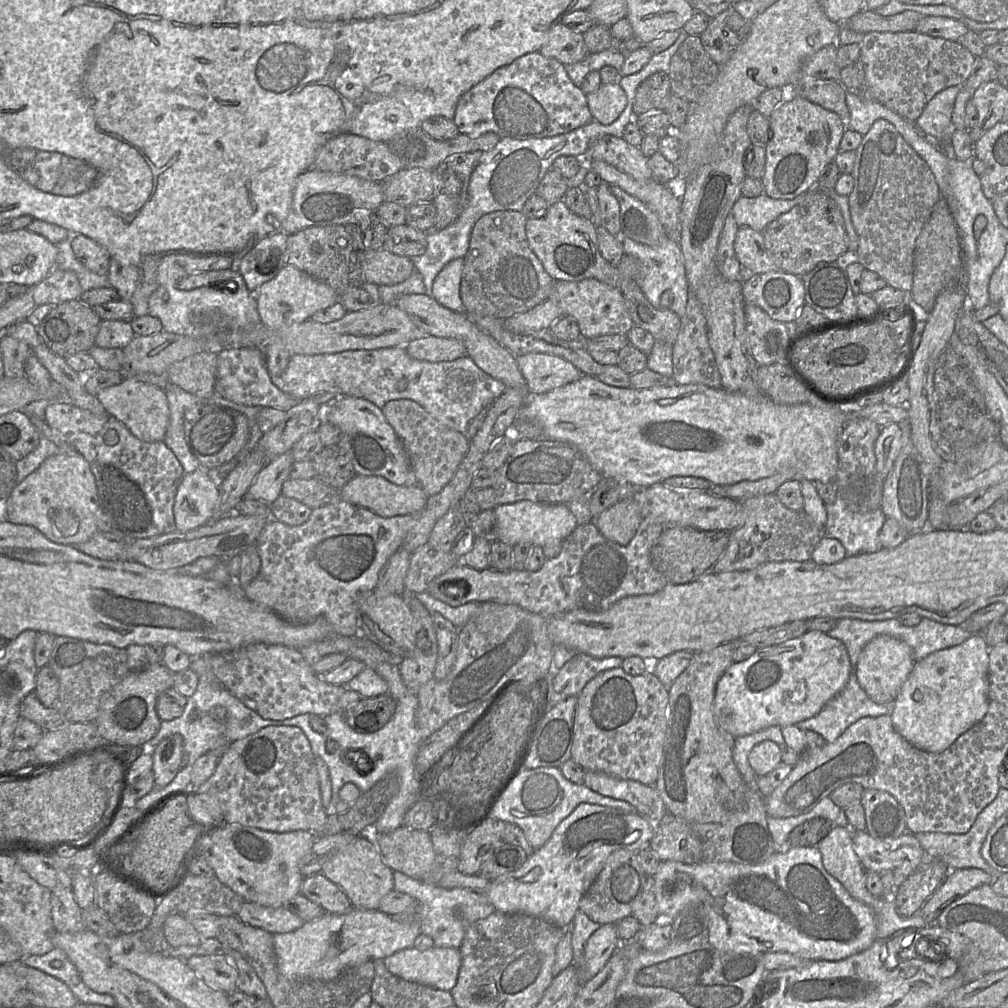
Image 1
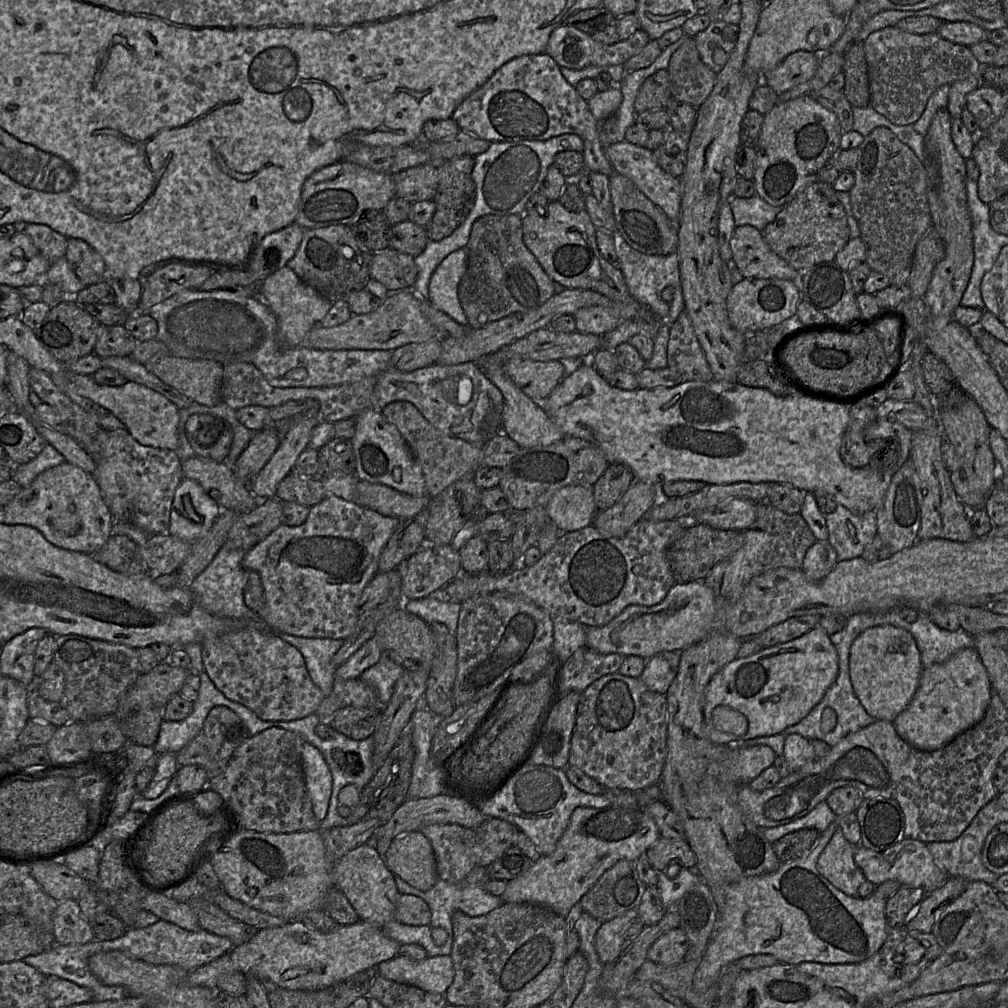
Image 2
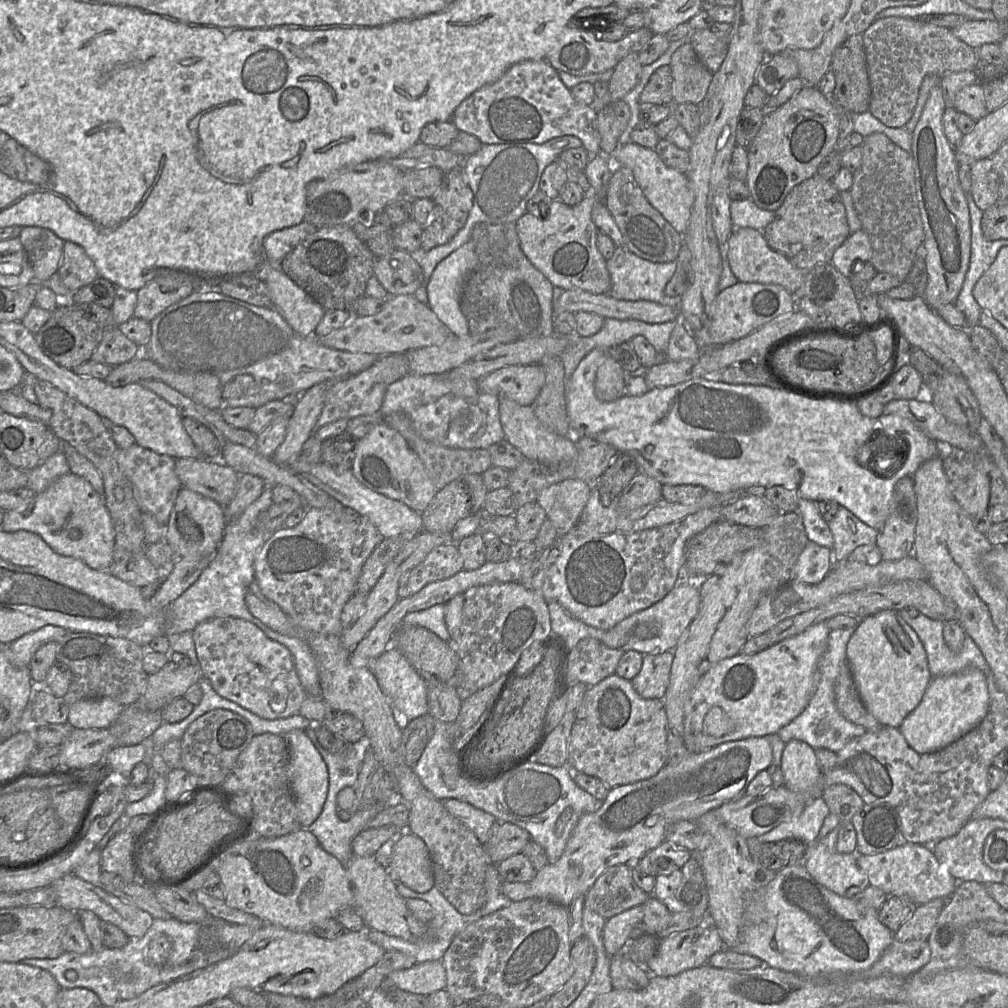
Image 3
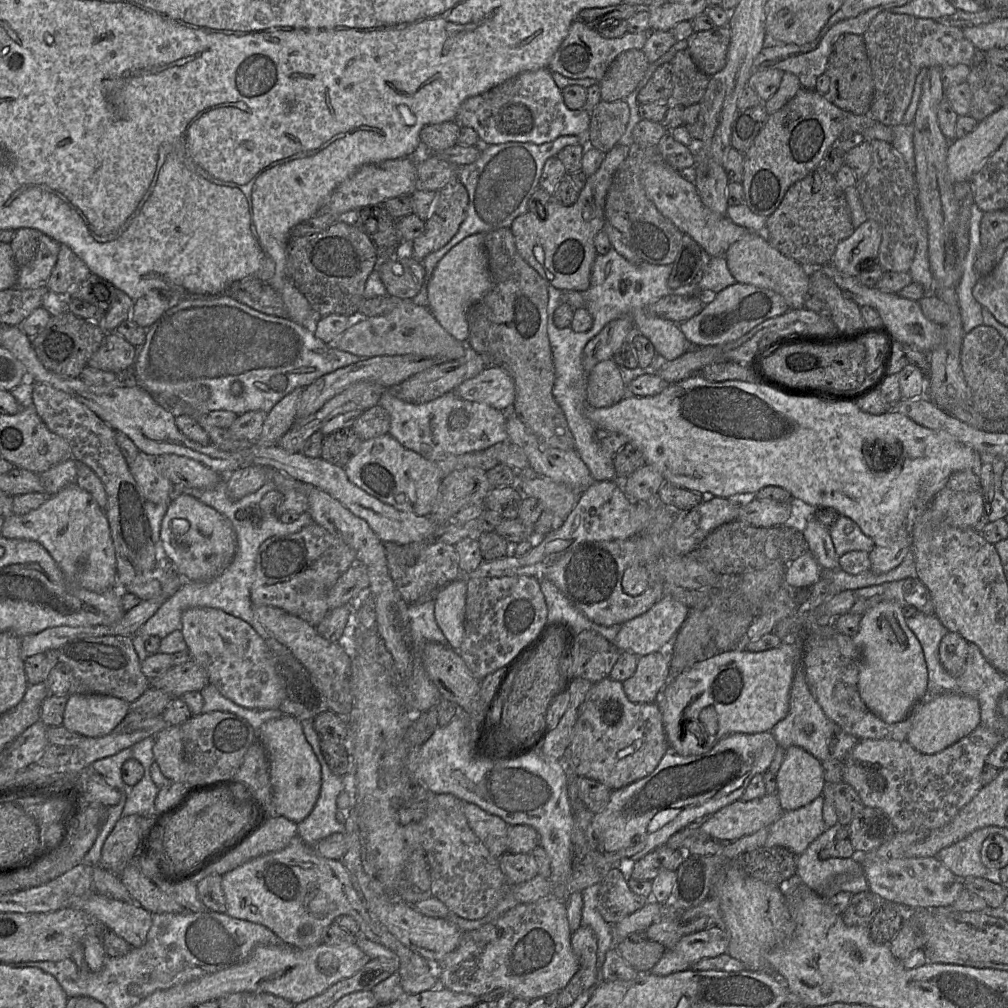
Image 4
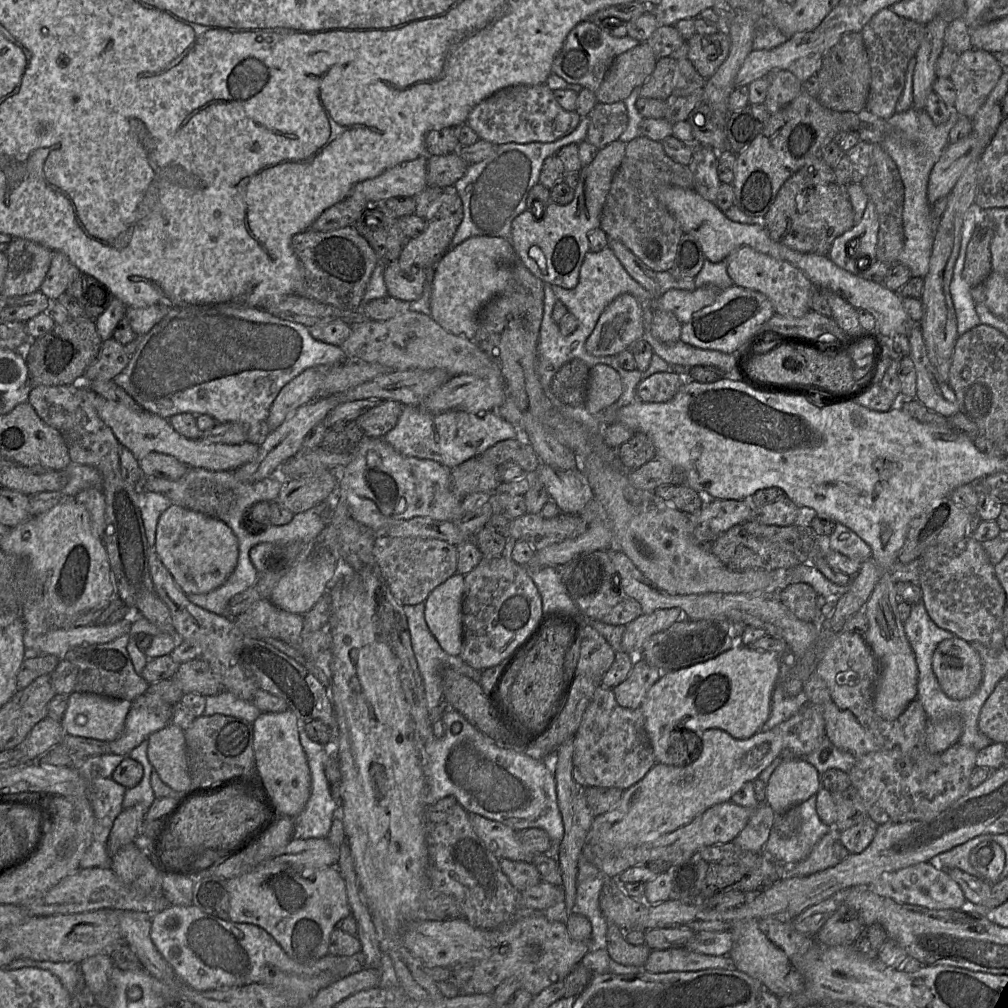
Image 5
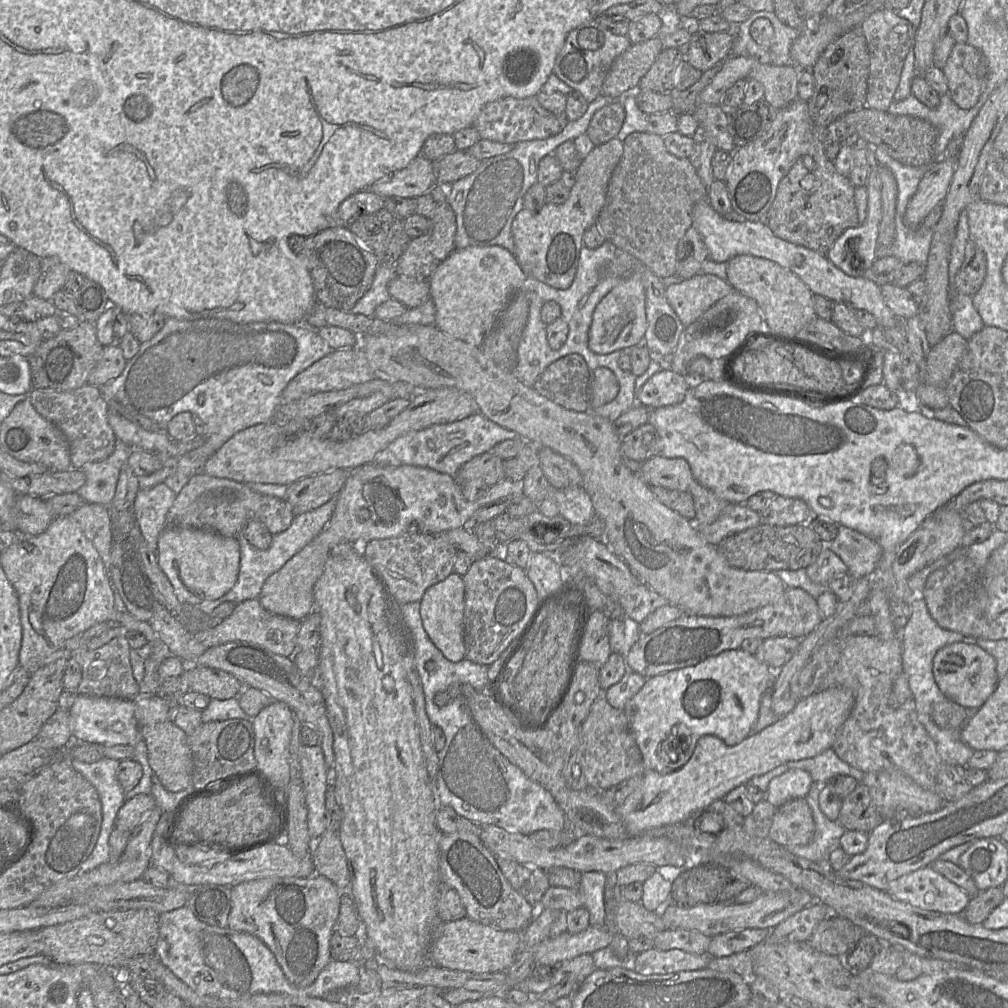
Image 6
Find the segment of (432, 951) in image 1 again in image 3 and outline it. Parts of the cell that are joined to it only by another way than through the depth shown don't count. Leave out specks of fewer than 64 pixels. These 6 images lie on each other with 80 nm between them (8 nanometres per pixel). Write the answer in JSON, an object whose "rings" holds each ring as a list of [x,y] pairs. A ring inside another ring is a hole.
{"rings":[[[439,960],[425,961],[409,969],[393,971],[385,980],[389,986],[423,996],[443,990],[447,984],[446,971]]]}

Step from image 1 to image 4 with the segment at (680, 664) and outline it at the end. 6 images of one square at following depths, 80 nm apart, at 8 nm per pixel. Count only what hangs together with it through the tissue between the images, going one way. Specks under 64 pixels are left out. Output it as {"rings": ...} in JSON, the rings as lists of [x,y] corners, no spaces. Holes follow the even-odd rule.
{"rings":[[[662,649],[639,657],[635,673],[622,682],[623,690],[633,703],[653,703],[670,679],[670,653]]]}

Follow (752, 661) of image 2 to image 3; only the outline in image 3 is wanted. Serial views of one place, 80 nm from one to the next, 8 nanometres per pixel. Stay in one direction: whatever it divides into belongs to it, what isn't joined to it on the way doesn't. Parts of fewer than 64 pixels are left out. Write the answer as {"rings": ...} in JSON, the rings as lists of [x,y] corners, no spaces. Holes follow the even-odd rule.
{"rings":[[[826,621],[821,622],[759,653],[739,653],[716,663],[700,679],[685,707],[684,727],[692,727],[694,730],[694,743],[702,748],[711,749],[727,742],[777,734],[781,728],[792,722],[807,707],[818,685],[819,667],[827,650],[829,632]],[[712,707],[720,707],[725,711],[735,723],[735,731],[721,737],[714,737],[707,733],[704,717]]]}

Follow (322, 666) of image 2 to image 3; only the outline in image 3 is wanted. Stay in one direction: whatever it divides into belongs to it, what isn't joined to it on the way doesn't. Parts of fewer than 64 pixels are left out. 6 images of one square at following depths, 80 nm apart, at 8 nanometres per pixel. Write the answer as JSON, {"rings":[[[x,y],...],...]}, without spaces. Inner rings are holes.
{"rings":[[[264,626],[263,632],[268,638],[288,648],[301,685],[309,695],[308,698],[322,699],[317,661],[310,646],[303,640],[282,635],[267,626]]]}

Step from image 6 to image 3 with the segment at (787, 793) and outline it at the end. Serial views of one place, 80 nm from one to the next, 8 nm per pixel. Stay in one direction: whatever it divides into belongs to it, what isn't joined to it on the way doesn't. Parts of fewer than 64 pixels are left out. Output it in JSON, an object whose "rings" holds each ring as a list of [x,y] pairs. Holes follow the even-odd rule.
{"rings":[[[800,740],[785,744],[781,770],[784,785],[791,791],[820,797],[822,793],[822,773],[817,765],[815,749]]]}

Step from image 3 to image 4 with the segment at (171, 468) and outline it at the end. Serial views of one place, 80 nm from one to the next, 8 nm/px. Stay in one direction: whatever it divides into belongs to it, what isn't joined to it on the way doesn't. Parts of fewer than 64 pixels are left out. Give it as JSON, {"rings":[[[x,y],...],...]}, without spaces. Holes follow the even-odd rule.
{"rings":[[[139,451],[135,460],[131,464],[127,465],[146,501],[159,504],[169,504],[174,497],[174,484],[157,469],[155,464],[156,457],[157,456],[148,455]]]}

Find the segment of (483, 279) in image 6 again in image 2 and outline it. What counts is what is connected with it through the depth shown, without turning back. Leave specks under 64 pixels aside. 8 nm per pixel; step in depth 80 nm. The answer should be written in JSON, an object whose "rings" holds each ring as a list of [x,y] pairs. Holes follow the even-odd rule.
{"rings":[[[466,248],[453,251],[437,266],[429,283],[430,303],[464,326],[468,326],[468,320],[458,298],[458,287],[467,264]]]}

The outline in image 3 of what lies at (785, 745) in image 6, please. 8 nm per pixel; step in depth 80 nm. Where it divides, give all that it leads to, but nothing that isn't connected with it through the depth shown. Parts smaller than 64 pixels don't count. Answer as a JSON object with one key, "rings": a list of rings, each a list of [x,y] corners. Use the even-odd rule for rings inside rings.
{"rings":[[[752,737],[723,743],[701,752],[689,752],[682,758],[669,760],[649,779],[610,788],[597,811],[585,813],[579,818],[559,860],[554,864],[547,863],[529,882],[533,897],[552,900],[568,907],[577,897],[585,896],[607,869],[626,864],[631,859],[640,860],[658,847],[665,841],[670,825],[682,820],[696,821],[709,811],[741,799],[755,776],[769,768],[772,759],[772,747],[766,737]]]}

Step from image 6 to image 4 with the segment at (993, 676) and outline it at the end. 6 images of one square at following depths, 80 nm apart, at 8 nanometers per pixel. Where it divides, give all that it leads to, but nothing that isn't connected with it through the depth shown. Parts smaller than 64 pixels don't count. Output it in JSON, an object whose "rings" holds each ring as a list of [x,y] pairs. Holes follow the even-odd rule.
{"rings":[[[949,631],[939,645],[939,659],[951,676],[960,675],[966,664],[969,642],[960,634]]]}

